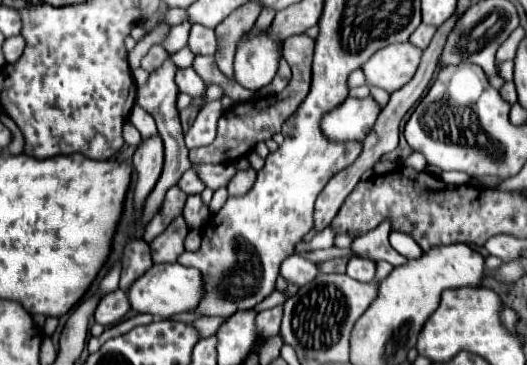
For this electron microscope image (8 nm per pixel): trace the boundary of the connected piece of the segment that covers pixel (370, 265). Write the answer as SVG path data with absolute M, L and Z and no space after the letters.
M352 258L346 266L346 272L350 278L354 278L358 282L372 282L374 274L376 274L376 264L366 258Z

